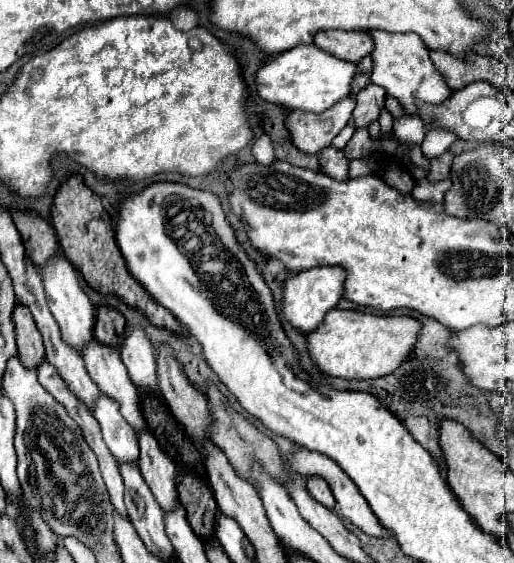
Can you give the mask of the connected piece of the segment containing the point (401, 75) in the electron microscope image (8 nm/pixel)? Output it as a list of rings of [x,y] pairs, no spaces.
[[[369,31],[375,41],[373,49],[373,73],[371,81],[375,85],[381,85],[387,95],[395,97],[399,105],[405,109],[411,117],[421,117],[417,103],[429,103],[429,105],[441,105],[451,97],[451,89],[445,83],[445,79],[439,75],[435,65],[429,59],[429,51],[425,51],[425,45],[421,39],[413,33],[383,33],[383,31]]]

